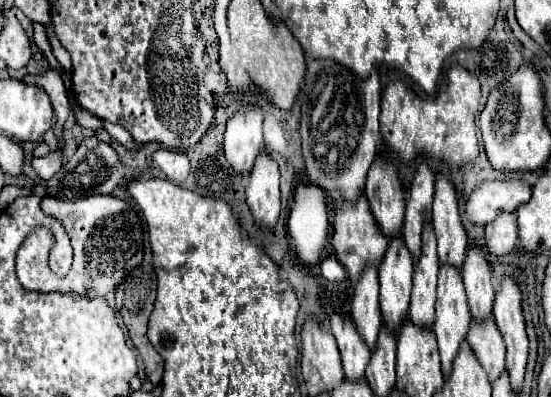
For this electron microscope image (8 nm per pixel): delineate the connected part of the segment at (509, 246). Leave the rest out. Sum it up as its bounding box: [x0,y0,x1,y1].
[485,215,517,257]

